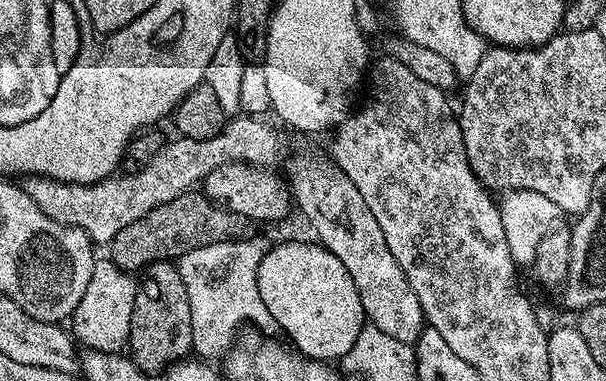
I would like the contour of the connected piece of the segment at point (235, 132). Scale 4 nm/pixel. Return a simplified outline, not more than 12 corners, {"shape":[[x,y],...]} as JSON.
{"shape":[[233,116],[169,140],[129,177],[93,185],[29,176],[50,219],[94,243],[235,161],[275,166],[275,131]]}

